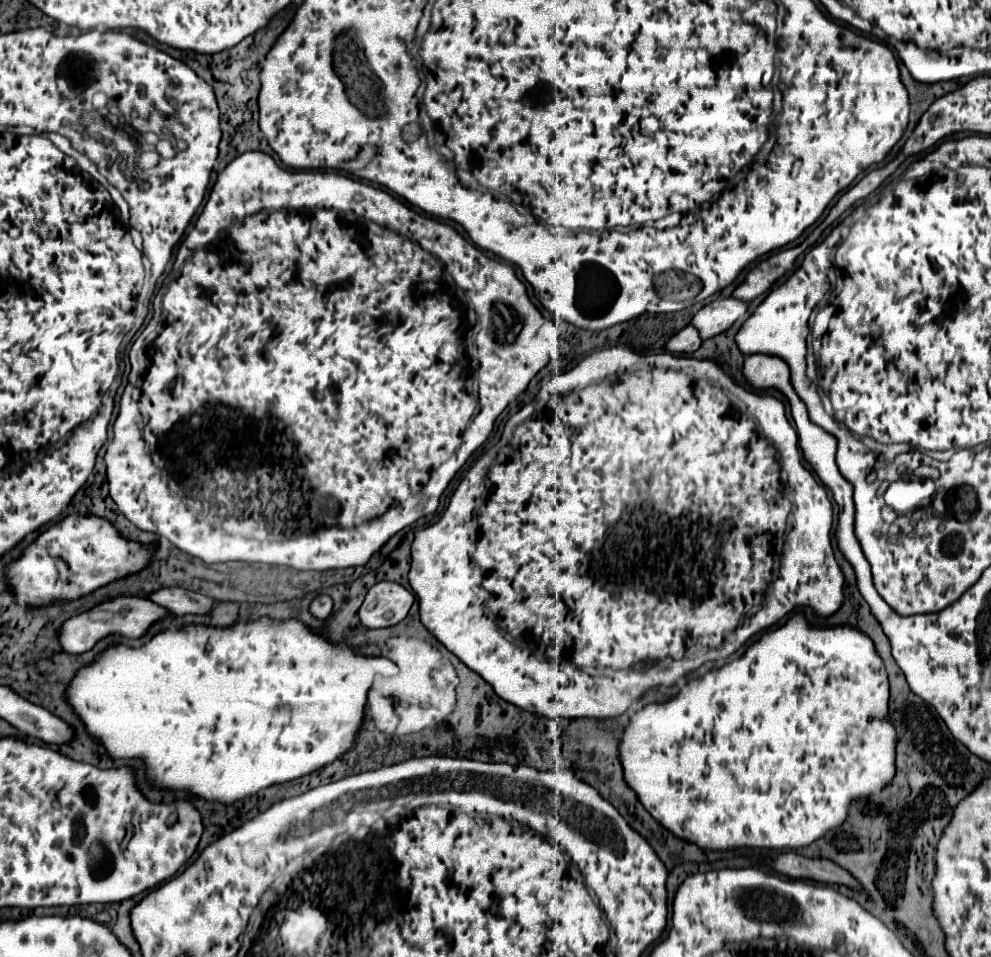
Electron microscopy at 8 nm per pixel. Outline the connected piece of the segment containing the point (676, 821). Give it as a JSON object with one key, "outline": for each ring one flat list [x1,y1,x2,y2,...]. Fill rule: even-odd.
{"outline":[[796,613,796,615,792,615,782,627,778,627,776,631,768,631,768,635,762,635,756,643,752,643,740,659,734,659,734,661,730,661,730,663,726,663,726,665,722,665,722,667,718,667,718,669,710,669,710,671,706,671,702,677,698,677,698,679,694,679,694,681,688,681,688,683,684,685,684,689,682,689,676,697,672,697,672,699,668,699,668,701,662,701,662,703,658,703,658,701,648,703,648,705,644,705,644,709,636,711,636,713,630,717,630,721,628,721,628,725,626,725,624,733,622,733,622,739,620,739,620,755,618,755,618,757,620,757,622,769,624,769,624,781,626,781,626,785,636,793,636,797,638,797,638,801,644,805,644,809,646,809,660,825,664,825,664,827,666,827,670,833,674,833,676,837,680,837,680,839,684,839,684,841,688,841,688,843,698,845,702,851,728,851,728,849,740,849,740,847,782,851,782,849,788,849,788,847,790,847,790,849,808,847,812,841,824,837,824,833,826,833,828,829,834,829,836,825,842,825,842,823,848,819,848,809,850,809,850,803,852,803,852,801,856,801,856,799,868,799,868,797,872,797,872,795,876,795,876,793,882,793,882,791,892,783,892,777,896,775,896,741,898,741,898,737,896,737,894,725,892,725,890,719,888,719,888,697,890,697,890,685,888,685,888,675,886,675,886,669,884,669,884,661,880,661,880,655,876,653,876,647,872,645,872,639,870,639,870,637,864,637,864,633,860,633,860,629,852,629,852,625,818,627,818,625,812,625,812,623,804,617,804,613]]}

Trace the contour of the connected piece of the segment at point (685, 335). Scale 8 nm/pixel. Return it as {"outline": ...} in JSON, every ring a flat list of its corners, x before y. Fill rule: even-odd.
{"outline":[[688,325,688,327,680,329,674,337,668,339,666,351,670,351,670,353,692,353,700,347,700,343,702,343,702,339,698,337,696,329,692,325]]}

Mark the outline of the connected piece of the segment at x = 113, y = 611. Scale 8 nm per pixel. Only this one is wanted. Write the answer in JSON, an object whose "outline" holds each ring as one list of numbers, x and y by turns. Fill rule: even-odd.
{"outline":[[114,597,114,599,108,599,100,605,96,605,92,611,88,609,84,613,78,613,76,617,70,617,60,627,60,645,68,653,84,653,84,651,90,651,96,645,96,641,100,641,102,637,112,635,112,633,120,633,124,637,138,639,148,631,148,627,156,619,160,619,164,615,168,615,168,611,164,611,160,605,154,605,150,599]]}

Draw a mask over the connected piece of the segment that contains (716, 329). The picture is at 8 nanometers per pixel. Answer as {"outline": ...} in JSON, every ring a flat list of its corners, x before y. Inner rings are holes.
{"outline":[[728,297,728,299,716,299,704,305,696,315,692,317,692,325,698,329,702,339,710,339,722,331,726,331,740,315,746,313,746,303]]}

